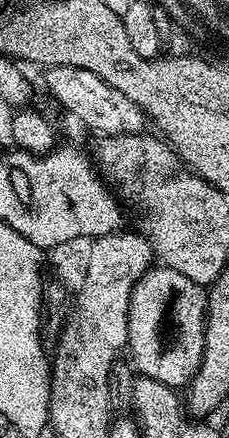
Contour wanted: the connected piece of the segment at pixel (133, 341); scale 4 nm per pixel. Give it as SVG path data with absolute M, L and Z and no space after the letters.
M161 264L135 282L128 304L128 358L141 377L175 388L190 385L204 352L206 296L207 291L188 276Z

